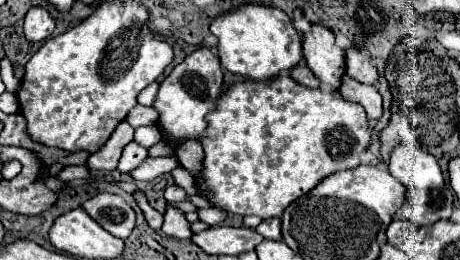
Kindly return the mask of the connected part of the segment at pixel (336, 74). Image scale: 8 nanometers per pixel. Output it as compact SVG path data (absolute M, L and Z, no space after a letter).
M312 25L312 31L304 35L302 51L316 79L324 85L330 85L332 93L338 93L346 67L346 55L336 47L334 33L326 27Z

